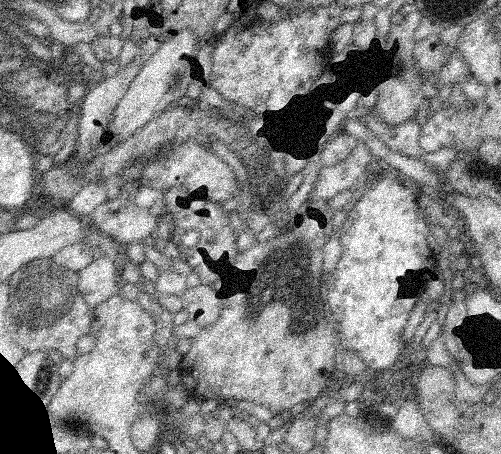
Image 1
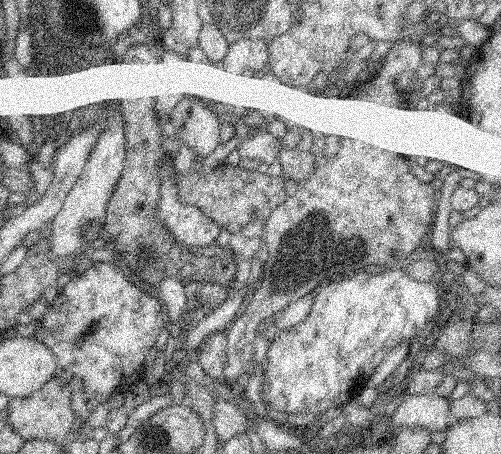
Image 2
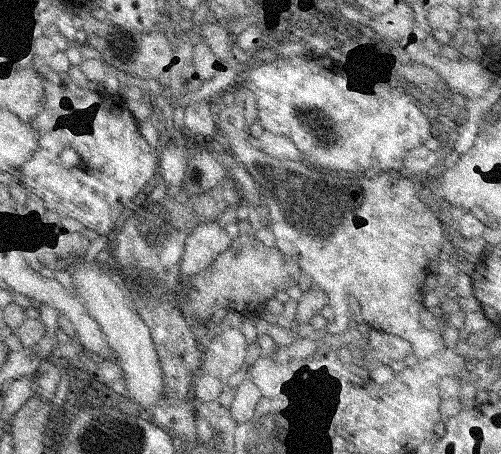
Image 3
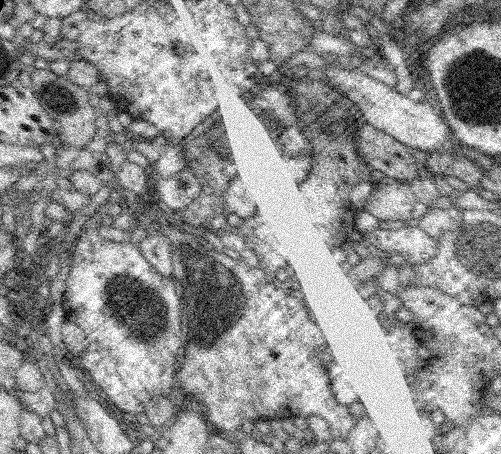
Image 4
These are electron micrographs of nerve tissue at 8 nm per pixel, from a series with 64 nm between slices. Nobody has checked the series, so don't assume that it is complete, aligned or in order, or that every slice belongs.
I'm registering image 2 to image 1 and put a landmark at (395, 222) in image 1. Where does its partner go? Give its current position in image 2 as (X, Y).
(299, 385)

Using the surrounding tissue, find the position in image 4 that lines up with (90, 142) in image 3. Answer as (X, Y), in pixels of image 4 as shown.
(165, 66)

